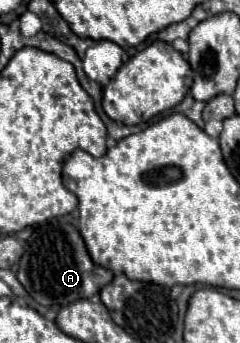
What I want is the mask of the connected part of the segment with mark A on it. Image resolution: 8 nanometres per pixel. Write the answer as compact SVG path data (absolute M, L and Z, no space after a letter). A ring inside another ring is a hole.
M47 221L35 227L31 237L23 245L25 245L25 253L23 259L19 261L17 279L39 305L51 307L53 303L57 303L65 307L77 299L89 299L113 279L111 271L91 261L81 233L69 223ZM53 255L57 255L55 263L53 261L49 263L49 257Z

